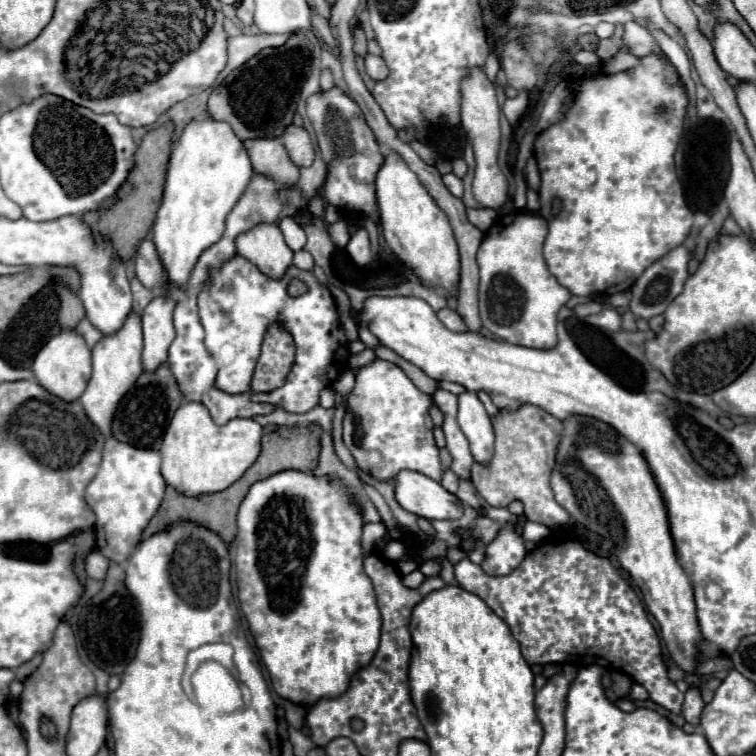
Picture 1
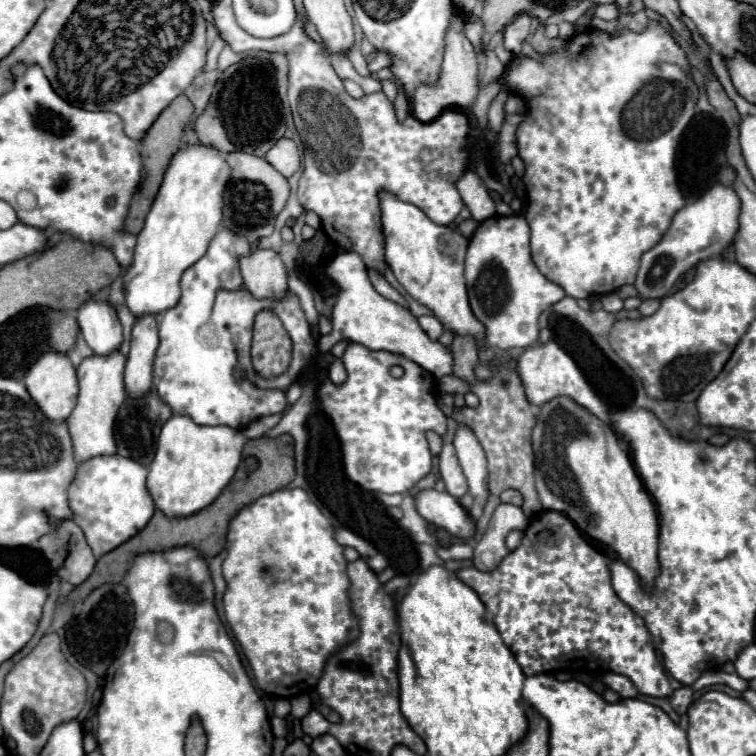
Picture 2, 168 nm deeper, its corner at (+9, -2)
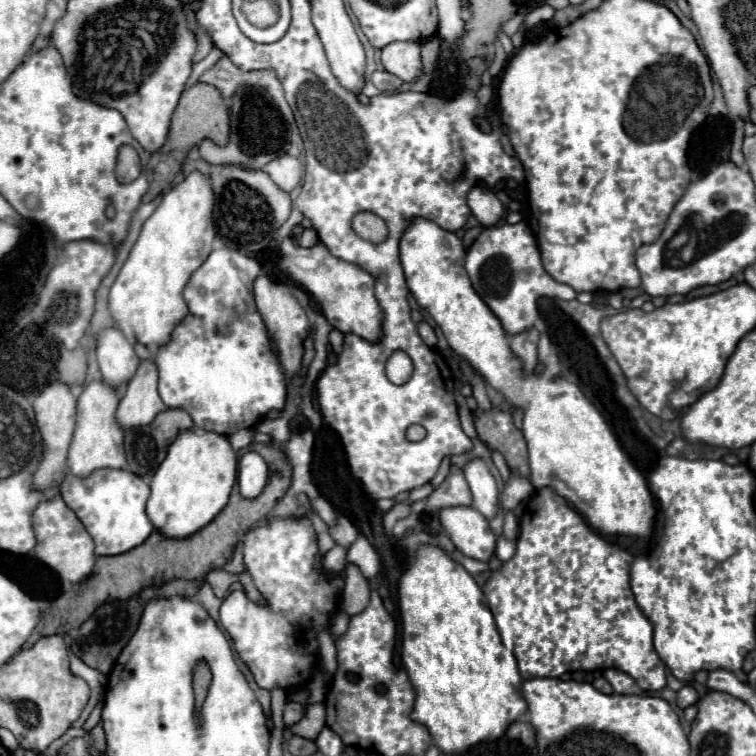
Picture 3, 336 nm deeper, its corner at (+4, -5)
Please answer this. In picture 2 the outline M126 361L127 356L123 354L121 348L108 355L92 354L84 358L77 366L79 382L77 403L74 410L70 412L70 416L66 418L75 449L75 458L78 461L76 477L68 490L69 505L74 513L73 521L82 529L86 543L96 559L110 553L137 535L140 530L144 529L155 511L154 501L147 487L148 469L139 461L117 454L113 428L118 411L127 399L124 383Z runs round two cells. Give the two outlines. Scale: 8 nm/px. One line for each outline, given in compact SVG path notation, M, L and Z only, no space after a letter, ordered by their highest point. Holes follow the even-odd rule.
M118 348L108 355L92 354L77 366L79 393L76 406L66 422L78 464L97 455L117 454L113 428L118 411L127 399L124 383L126 361L127 356Z
M97 455L78 464L76 477L68 490L74 523L82 529L86 543L96 559L137 535L155 511L147 487L148 469L130 457Z

